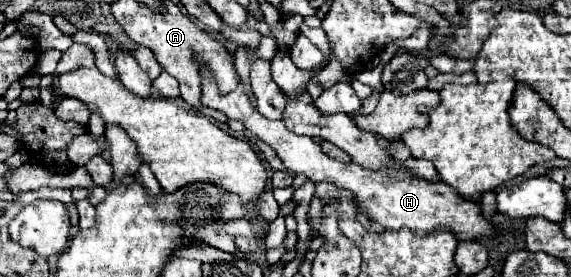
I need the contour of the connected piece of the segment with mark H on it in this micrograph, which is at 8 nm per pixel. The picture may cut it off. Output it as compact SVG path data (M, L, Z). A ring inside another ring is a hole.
M203 70L203 104L209 108L215 108L223 112L231 120L243 122L247 130L257 134L265 144L269 144L277 156L283 160L287 170L291 174L307 174L309 180L317 182L333 182L337 188L347 188L355 194L355 200L359 204L359 210L367 210L371 220L377 220L387 230L401 230L409 228L419 236L433 234L435 230L449 230L457 236L457 240L477 240L481 236L495 234L495 228L483 218L481 206L461 198L451 186L445 186L443 182L429 182L421 176L413 176L403 162L393 164L389 172L373 172L367 168L361 168L355 162L343 164L333 160L331 156L323 154L321 146L309 138L309 136L297 136L291 130L285 128L283 120L267 120L263 118L249 102L249 96L245 94L243 84L227 96L221 96L217 92L217 84L213 82L213 76L209 70Z

